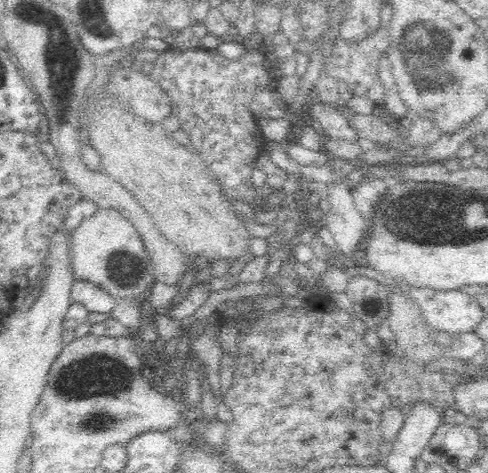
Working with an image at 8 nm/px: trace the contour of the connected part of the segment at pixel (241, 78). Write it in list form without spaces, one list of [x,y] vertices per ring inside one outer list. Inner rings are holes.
[[[171,47],[171,51],[177,51],[177,53],[183,53],[185,57],[171,57],[171,69],[175,71],[175,83],[156,83],[161,86],[161,89],[164,89],[164,92],[169,95],[169,99],[171,99],[171,105],[173,105],[173,113],[179,117],[179,125],[181,125],[181,129],[189,135],[189,139],[191,139],[191,143],[195,145],[195,149],[201,153],[201,157],[203,157],[203,161],[211,167],[211,171],[215,174],[215,178],[217,178],[217,182],[219,182],[219,186],[223,189],[223,194],[227,196],[230,201],[236,203],[243,201],[244,199],[250,199],[258,196],[260,193],[255,190],[255,188],[251,184],[251,177],[253,169],[256,167],[256,161],[259,157],[259,154],[265,148],[265,137],[262,135],[262,131],[258,128],[257,118],[252,114],[252,110],[250,109],[250,103],[255,95],[255,92],[259,88],[265,88],[268,85],[268,70],[266,69],[266,65],[264,64],[265,55],[268,52],[267,48],[260,49],[252,49],[245,50],[242,56],[238,60],[228,60],[224,58],[217,49],[206,50],[206,49],[187,49],[187,51],[179,51],[178,49],[173,49]]]

